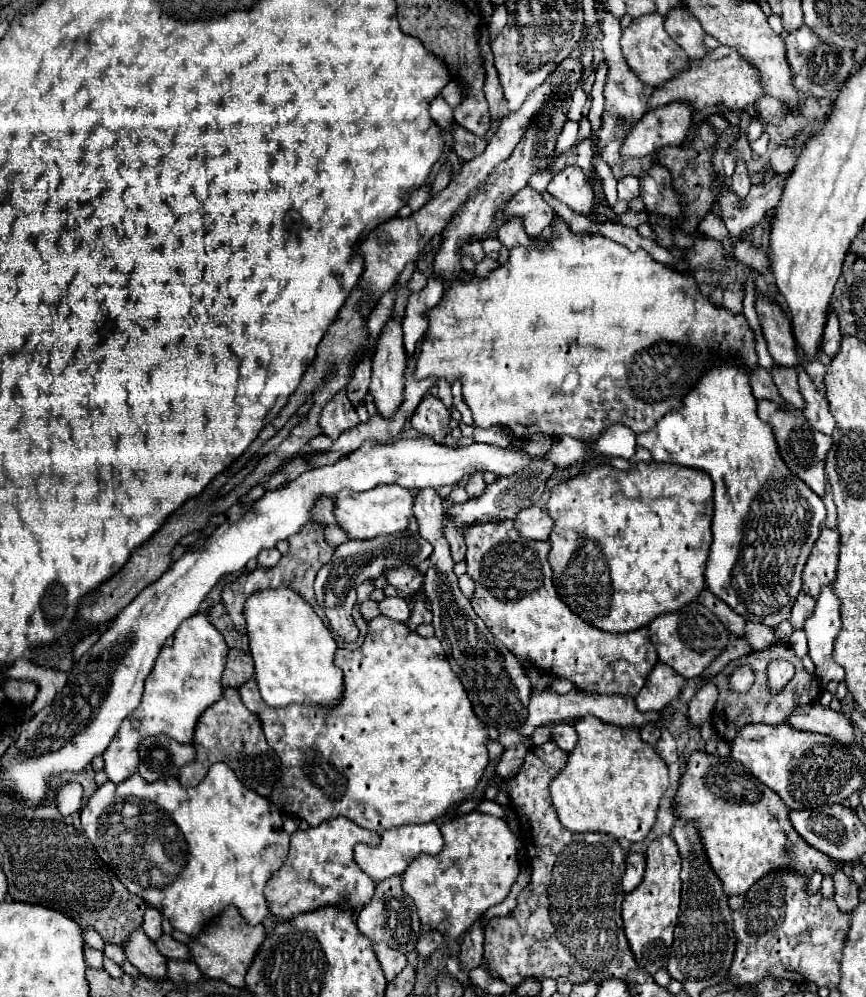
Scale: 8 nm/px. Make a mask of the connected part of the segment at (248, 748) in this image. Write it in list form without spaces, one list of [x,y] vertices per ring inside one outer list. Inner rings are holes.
[[[225,689],[225,697],[201,715],[201,719],[197,721],[197,727],[195,727],[193,747],[197,751],[195,761],[185,765],[179,773],[179,781],[185,787],[199,785],[205,779],[209,767],[219,761],[227,763],[247,789],[251,789],[263,797],[269,797],[273,793],[275,785],[281,781],[281,759],[267,745],[259,715],[249,711],[243,705],[237,689]]]

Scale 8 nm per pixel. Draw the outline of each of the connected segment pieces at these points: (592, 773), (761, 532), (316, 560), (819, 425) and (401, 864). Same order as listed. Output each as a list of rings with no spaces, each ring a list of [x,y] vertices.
[[[593,715],[581,717],[575,723],[575,727],[579,733],[579,743],[569,753],[565,769],[549,785],[551,799],[553,799],[553,805],[557,809],[559,821],[569,831],[577,831],[577,833],[581,833],[581,831],[593,831],[595,833],[597,831],[597,833],[613,835],[619,841],[621,839],[625,839],[629,843],[643,841],[657,821],[659,801],[669,787],[665,761],[657,755],[653,745],[649,745],[641,739],[639,729],[615,727],[611,723],[603,723],[601,719],[597,719]]]
[[[719,363],[711,369],[709,377],[701,379],[695,391],[685,397],[683,409],[669,411],[651,431],[639,433],[637,445],[649,449],[657,463],[677,463],[711,475],[715,483],[715,519],[713,545],[705,571],[707,589],[747,621],[777,627],[789,619],[791,607],[801,591],[801,573],[823,527],[825,505],[819,495],[781,463],[773,431],[767,423],[757,419],[755,409],[757,401],[751,395],[747,371],[737,363]]]
[[[311,521],[307,523],[305,529],[301,529],[299,533],[291,535],[287,541],[289,541],[289,551],[281,557],[281,561],[271,567],[271,569],[259,569],[259,573],[255,577],[259,587],[269,587],[269,589],[277,589],[277,587],[289,587],[293,589],[295,593],[299,593],[305,601],[309,601],[313,605],[313,609],[317,611],[317,603],[315,603],[315,595],[313,595],[313,581],[315,581],[315,575],[317,571],[331,559],[333,555],[333,547],[325,541],[325,529],[327,525],[323,523],[317,523],[317,521]]]
[[[799,369],[799,387],[801,393],[805,397],[805,419],[809,421],[809,425],[821,433],[831,435],[833,427],[835,427],[835,419],[829,413],[829,403],[825,401],[825,395],[817,391],[817,387],[813,385],[811,377],[807,375],[805,369]]]
[[[437,823],[411,824],[384,831],[381,835],[381,843],[377,847],[360,844],[355,846],[354,859],[373,881],[381,881],[393,875],[403,875],[405,869],[411,865],[411,861],[417,859],[421,853],[437,855],[441,849],[443,849],[443,837]]]

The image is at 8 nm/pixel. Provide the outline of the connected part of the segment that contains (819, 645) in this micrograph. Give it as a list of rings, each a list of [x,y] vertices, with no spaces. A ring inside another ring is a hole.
[[[827,585],[821,595],[817,597],[815,613],[805,621],[805,633],[809,643],[809,655],[817,667],[817,677],[821,679],[823,687],[829,681],[841,681],[845,677],[843,667],[833,663],[831,651],[833,641],[841,627],[841,601],[835,595],[833,587]]]

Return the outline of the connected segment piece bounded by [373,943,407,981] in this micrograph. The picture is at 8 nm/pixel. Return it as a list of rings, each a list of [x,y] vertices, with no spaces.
[[[375,943],[373,949],[375,949],[377,961],[381,963],[381,969],[383,969],[387,981],[393,979],[399,971],[405,969],[405,965],[407,965],[405,953],[401,953],[401,951],[393,951],[391,947],[385,947],[385,943]]]

